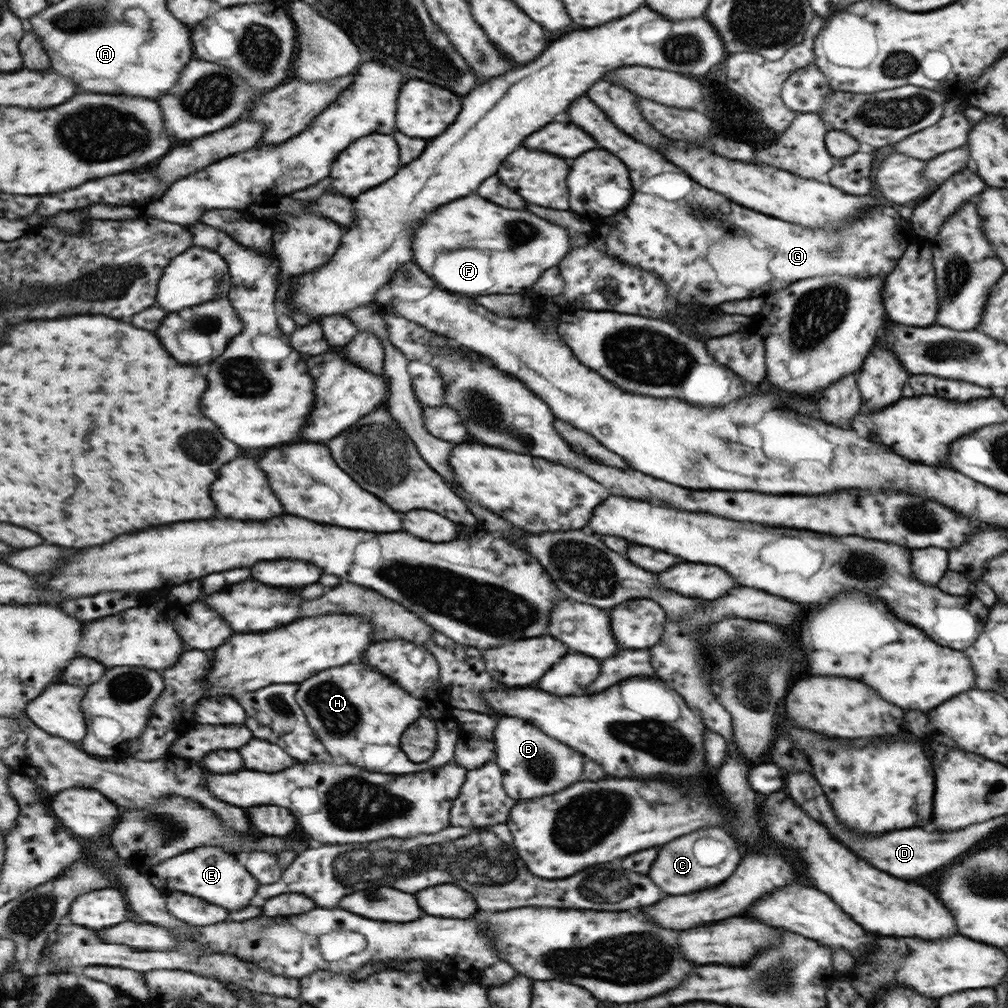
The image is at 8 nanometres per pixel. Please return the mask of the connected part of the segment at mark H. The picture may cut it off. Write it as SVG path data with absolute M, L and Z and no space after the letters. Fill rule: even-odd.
M361 666L319 672L319 676L312 676L300 684L296 699L316 737L336 760L349 760L350 765L371 772L404 775L443 766L454 760L457 743L464 736L450 709L445 712L431 710L425 700L413 698L392 678ZM421 716L429 716L438 724L438 749L427 762L417 763L403 752L401 734Z

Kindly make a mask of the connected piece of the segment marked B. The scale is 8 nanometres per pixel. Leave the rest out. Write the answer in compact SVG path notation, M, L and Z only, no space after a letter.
M498 718L494 741L498 754L495 761L504 772L503 786L511 798L529 800L549 796L581 780L582 767L585 766L582 753L519 718Z

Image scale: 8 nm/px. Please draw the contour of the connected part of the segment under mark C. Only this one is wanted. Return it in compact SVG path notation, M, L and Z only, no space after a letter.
M699 828L695 832L679 836L679 840L671 840L671 844L663 844L663 848L657 850L657 858L653 860L647 876L665 894L689 894L721 884L725 878L733 874L739 860L741 856L737 852L737 844L723 832L723 829Z

